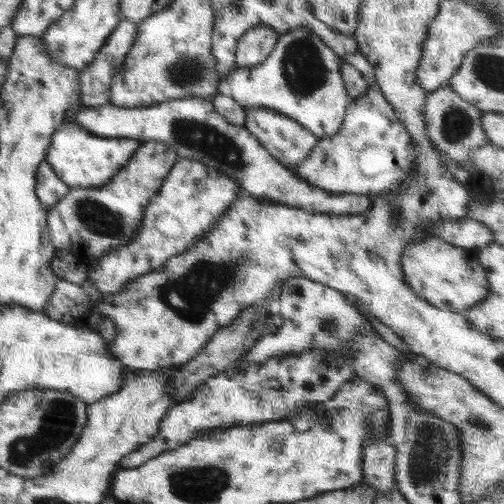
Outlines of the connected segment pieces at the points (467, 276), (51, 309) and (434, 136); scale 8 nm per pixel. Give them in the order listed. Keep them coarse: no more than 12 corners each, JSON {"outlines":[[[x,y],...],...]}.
{"outlines":[[[440,238],[404,247],[406,284],[463,314],[488,294],[477,249]],[[58,278],[42,312],[88,326],[102,295],[90,279]],[[450,84],[428,94],[428,138],[463,172],[489,143],[483,111]]]}

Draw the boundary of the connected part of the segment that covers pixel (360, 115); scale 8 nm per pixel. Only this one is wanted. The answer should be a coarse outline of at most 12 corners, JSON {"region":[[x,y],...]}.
{"region":[[377,86],[290,167],[338,194],[398,192],[412,135]]}

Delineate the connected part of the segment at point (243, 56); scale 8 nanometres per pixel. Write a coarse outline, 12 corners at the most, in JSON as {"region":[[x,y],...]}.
{"region":[[267,25],[247,30],[238,40],[237,69],[262,65],[279,34]]}

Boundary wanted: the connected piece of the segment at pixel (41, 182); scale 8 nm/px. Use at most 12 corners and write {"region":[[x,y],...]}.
{"region":[[50,163],[36,172],[35,193],[47,210],[56,207],[71,186]]}

